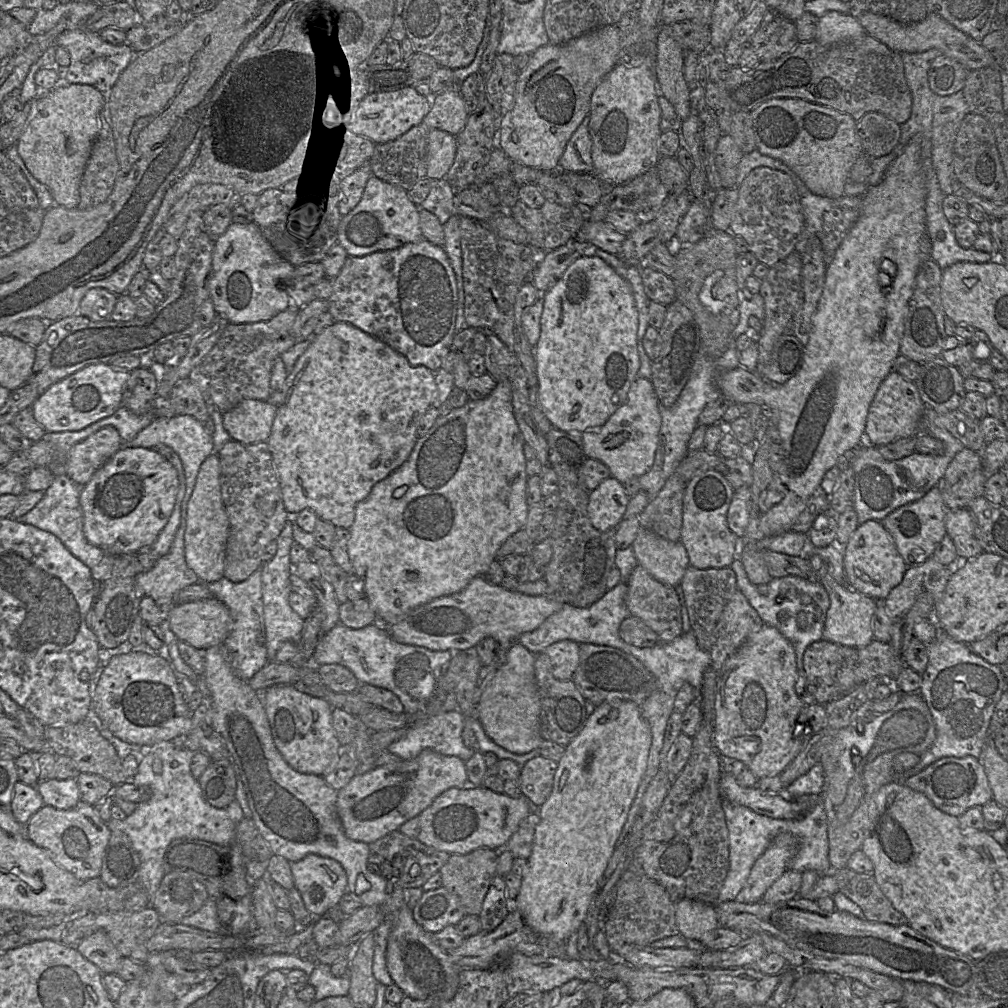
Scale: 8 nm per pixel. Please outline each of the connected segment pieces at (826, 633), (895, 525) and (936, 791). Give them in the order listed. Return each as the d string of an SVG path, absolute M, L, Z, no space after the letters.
M826 563L819 569L818 576L830 599L830 606L825 615L822 639L855 648L867 646L874 639L872 617L876 610L876 600L865 596L846 585L837 583L829 574L829 568Z
M934 487L922 498L901 506L882 520L908 567L922 564L932 557L937 545L947 535L945 517L948 510L939 487Z
M973 756L941 758L914 776L901 781L912 790L923 793L939 810L956 817L971 807L982 807L993 799L984 767Z

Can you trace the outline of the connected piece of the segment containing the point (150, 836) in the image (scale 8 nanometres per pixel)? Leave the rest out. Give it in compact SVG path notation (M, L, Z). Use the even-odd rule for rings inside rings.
M166 741L165 746L144 754L135 775L129 781L135 786L146 786L150 797L138 803L125 819L109 819L106 822L110 832L122 831L132 844L135 882L144 886L148 895L148 908L152 908L155 892L165 875L163 855L173 840L200 839L221 846L228 846L236 840L236 823L229 818L225 808L215 808L203 799L198 779L191 774L190 763L195 753ZM154 759L161 760L160 773L153 772L151 764Z

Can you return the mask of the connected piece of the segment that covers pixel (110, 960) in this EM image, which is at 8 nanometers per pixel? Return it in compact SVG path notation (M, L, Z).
M98 930L84 938L75 949L102 974L116 972L121 956L104 930Z

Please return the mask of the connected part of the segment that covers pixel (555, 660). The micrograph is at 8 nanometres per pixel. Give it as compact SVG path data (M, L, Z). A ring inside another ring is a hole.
M562 640L551 644L543 651L550 660L551 673L560 681L572 680L579 665L579 644Z

